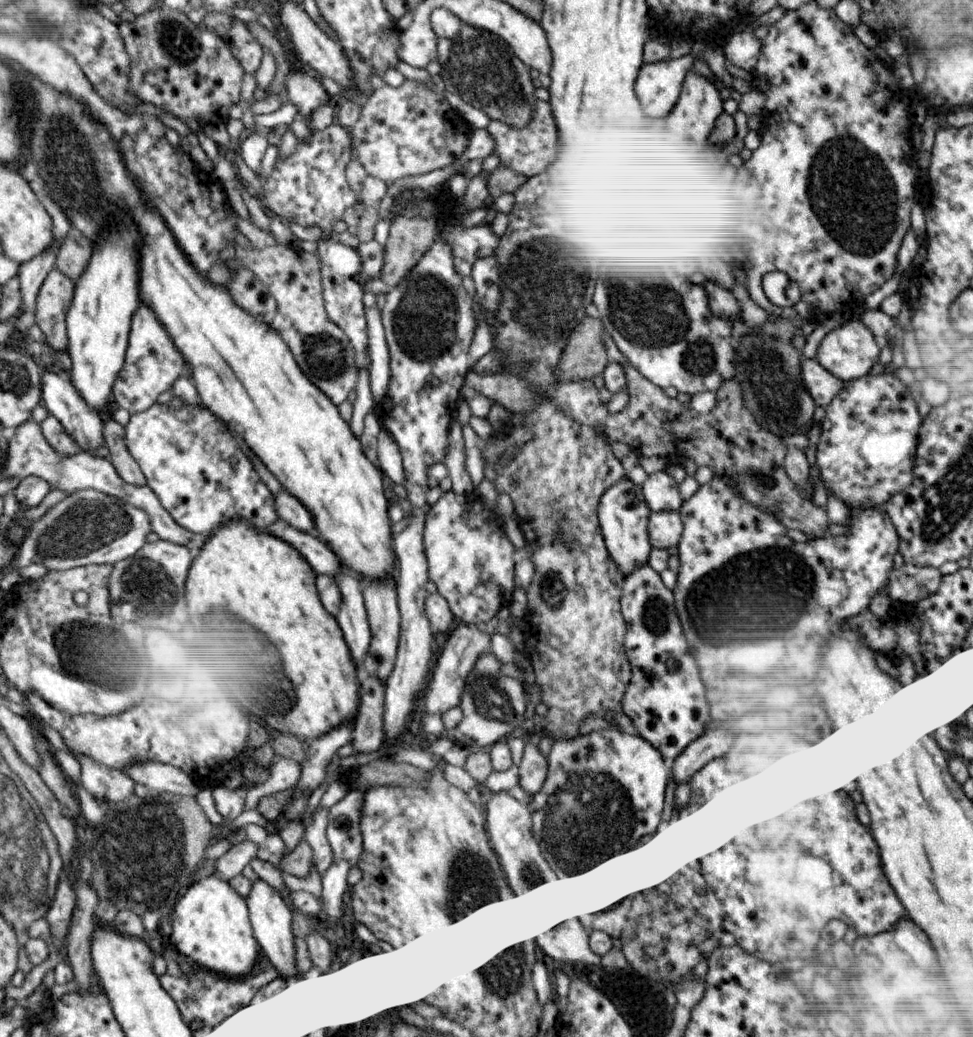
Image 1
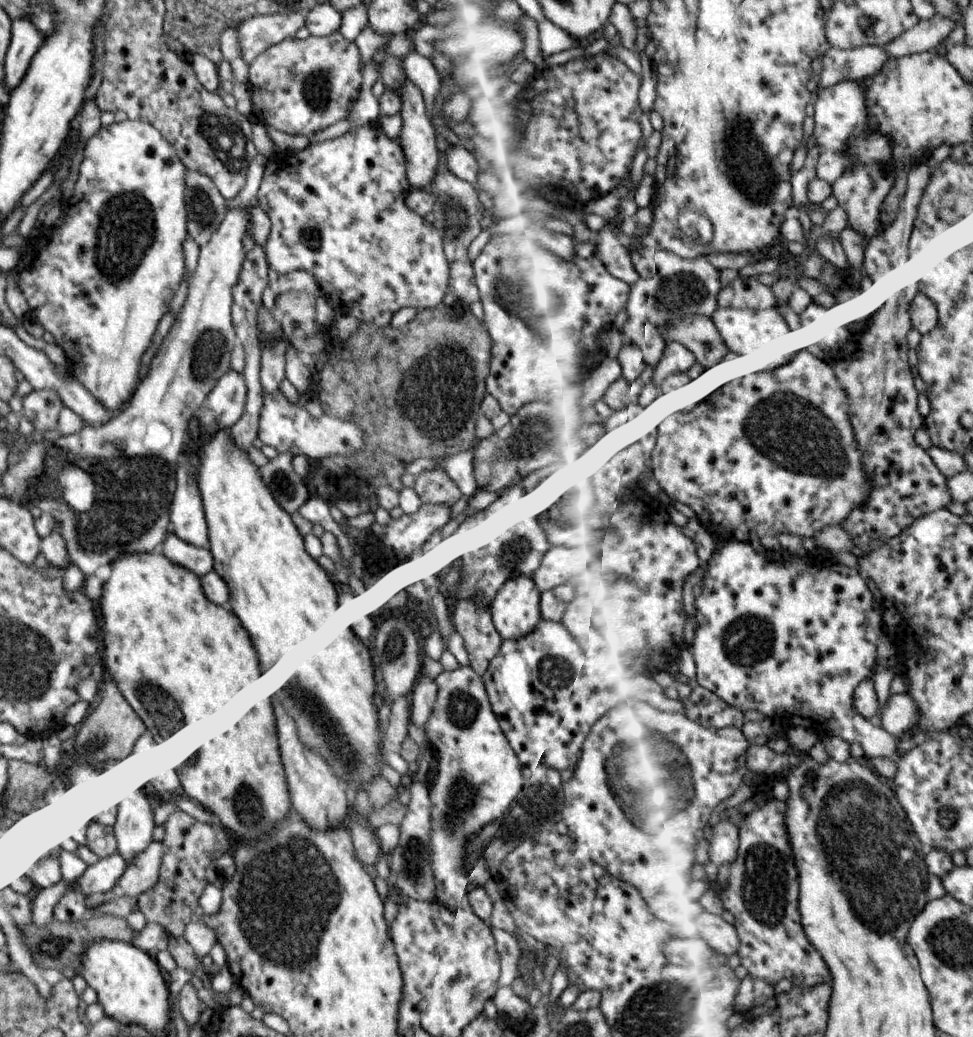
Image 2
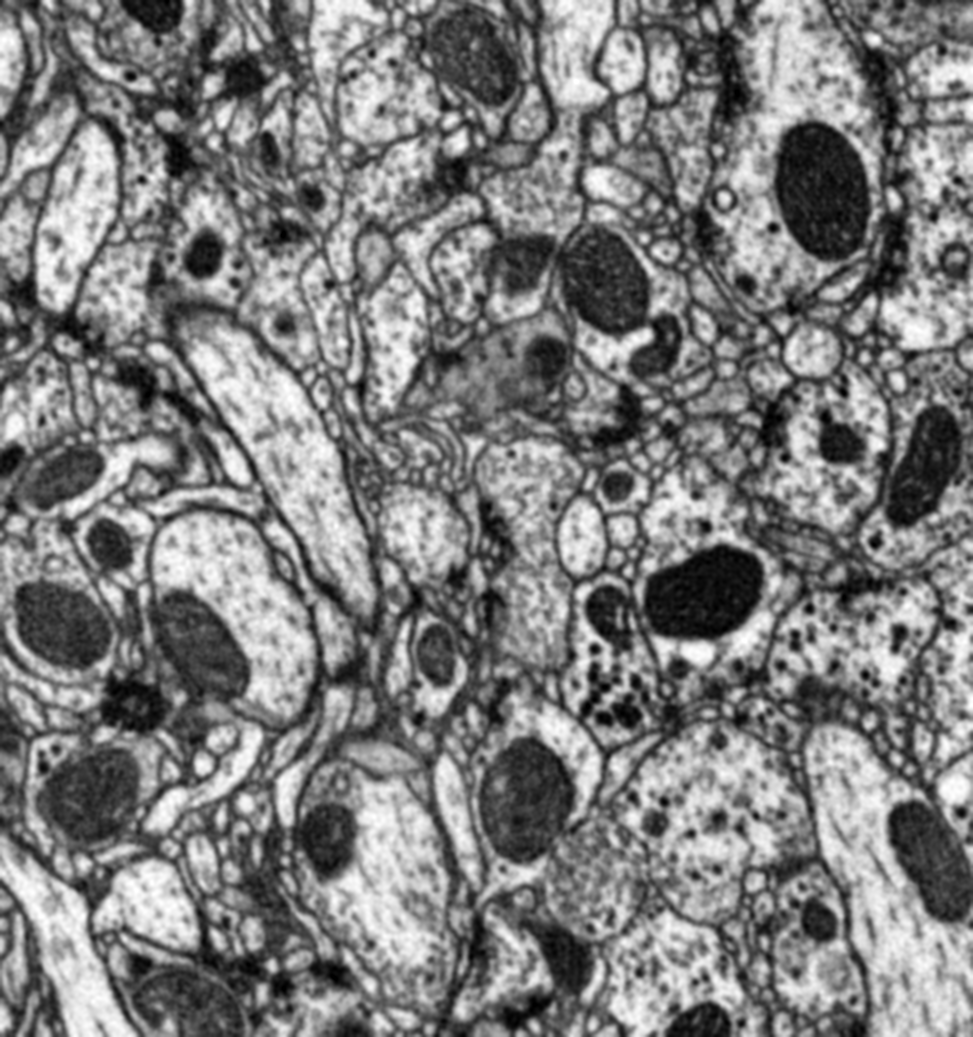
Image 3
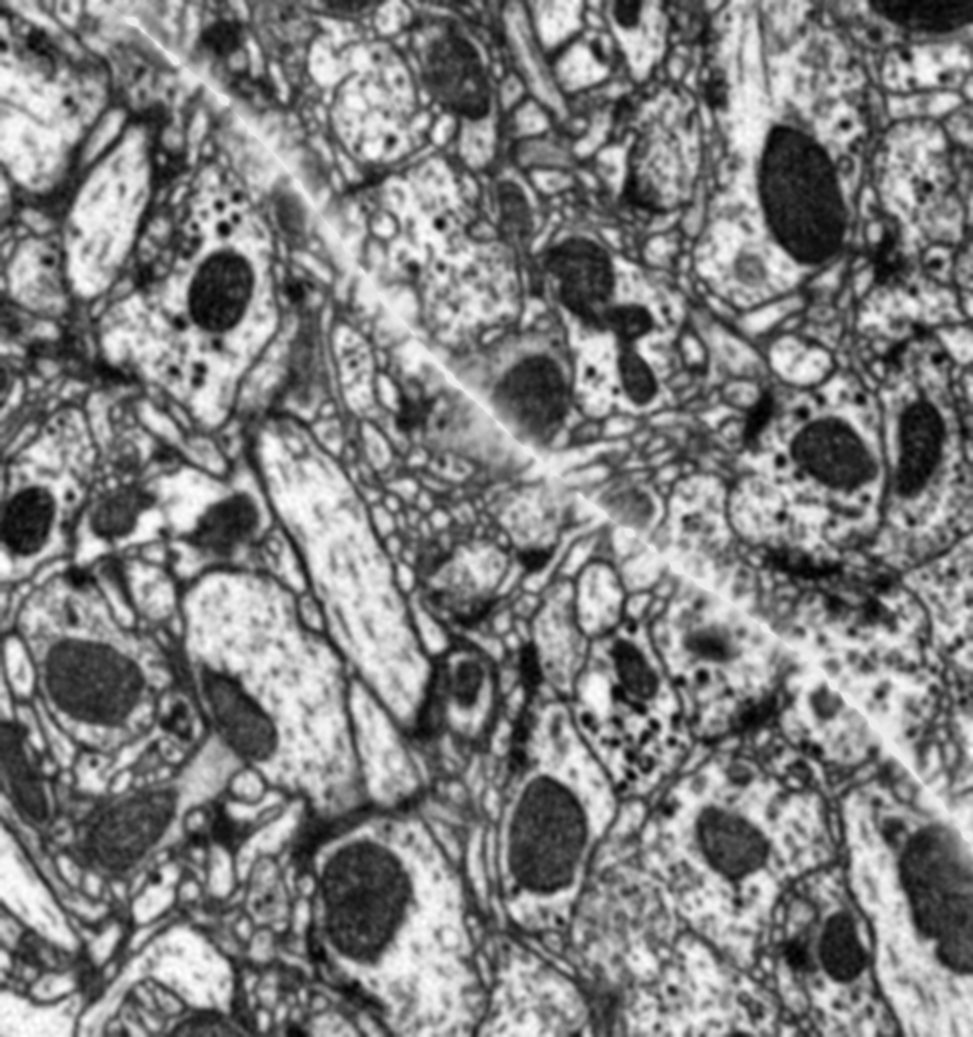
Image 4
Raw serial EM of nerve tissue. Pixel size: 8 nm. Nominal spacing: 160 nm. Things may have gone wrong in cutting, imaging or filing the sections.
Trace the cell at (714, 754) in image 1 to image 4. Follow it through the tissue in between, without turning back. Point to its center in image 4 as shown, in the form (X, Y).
(619, 845)

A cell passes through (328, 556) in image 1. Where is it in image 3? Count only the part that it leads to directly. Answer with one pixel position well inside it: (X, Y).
(260, 399)

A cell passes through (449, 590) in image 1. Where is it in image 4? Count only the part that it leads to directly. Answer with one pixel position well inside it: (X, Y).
(465, 581)

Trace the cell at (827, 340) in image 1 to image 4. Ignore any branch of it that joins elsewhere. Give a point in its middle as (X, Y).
(802, 364)

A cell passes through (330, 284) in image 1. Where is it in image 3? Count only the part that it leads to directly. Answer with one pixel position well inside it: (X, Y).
(329, 310)

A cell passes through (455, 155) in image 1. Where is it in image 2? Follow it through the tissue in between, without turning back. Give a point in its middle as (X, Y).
(304, 85)

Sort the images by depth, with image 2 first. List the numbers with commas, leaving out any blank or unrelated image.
2, 4, 3, 1

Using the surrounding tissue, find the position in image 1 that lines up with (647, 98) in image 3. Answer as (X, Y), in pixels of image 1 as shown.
(680, 118)

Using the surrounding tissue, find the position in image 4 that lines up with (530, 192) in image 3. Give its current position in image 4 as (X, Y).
(505, 199)

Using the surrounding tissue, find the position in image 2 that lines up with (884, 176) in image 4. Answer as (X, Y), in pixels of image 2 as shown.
(822, 133)

